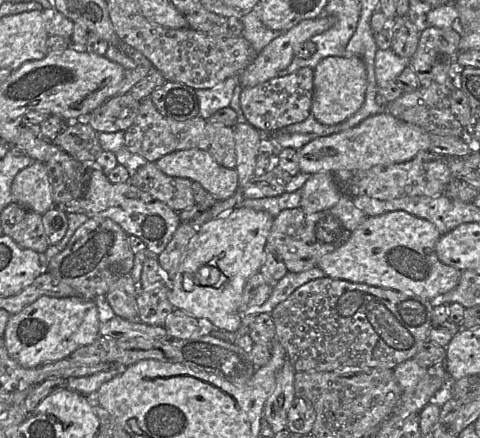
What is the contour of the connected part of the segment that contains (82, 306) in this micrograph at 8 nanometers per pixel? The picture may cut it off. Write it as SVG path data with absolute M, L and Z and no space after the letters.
M42 296L21 312L11 315L4 340L10 356L25 368L68 358L78 348L99 336L101 312L95 301L80 297Z

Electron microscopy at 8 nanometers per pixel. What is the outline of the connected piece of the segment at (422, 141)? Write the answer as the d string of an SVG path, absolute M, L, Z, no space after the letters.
M380 113L349 130L315 138L297 150L297 156L300 171L312 175L320 171L334 173L339 170L368 170L377 165L402 163L421 151L428 151L429 147L429 132L389 113Z

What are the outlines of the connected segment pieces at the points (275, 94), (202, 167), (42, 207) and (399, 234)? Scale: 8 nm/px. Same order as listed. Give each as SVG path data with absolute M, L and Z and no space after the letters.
M304 67L254 87L242 88L240 107L250 125L264 134L275 134L289 125L304 121L311 114L313 91L314 70Z
M178 150L162 156L155 163L168 176L200 184L218 201L226 200L238 191L236 169L221 166L204 150Z
M33 161L19 171L12 182L11 193L14 202L41 215L54 207L46 164Z
M406 211L367 216L345 243L318 261L317 267L324 271L325 276L333 279L413 293L430 301L437 300L454 289L462 275L462 271L438 259L435 247L440 237L432 222Z

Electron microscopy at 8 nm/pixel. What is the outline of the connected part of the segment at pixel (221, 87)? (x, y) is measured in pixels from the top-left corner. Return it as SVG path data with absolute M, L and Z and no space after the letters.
M234 75L218 83L212 88L197 89L199 115L208 119L218 110L228 107L234 89L240 82L240 75Z

